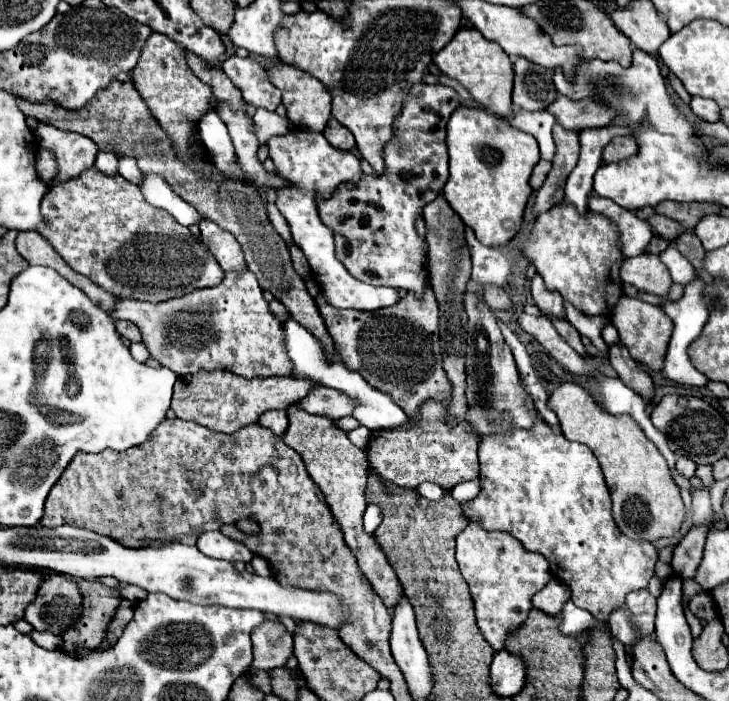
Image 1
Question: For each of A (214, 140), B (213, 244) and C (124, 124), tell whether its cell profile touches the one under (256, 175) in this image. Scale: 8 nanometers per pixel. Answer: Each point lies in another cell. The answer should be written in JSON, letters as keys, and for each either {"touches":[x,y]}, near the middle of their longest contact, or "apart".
{"A":{"touches":[227,132]},"B":"apart","C":{"touches":[255,186]}}

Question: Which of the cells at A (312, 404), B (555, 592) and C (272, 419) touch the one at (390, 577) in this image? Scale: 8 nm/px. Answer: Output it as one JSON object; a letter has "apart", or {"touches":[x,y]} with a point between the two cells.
{"A":{"touches":[313,413]},"B":"apart","C":{"touches":[288,423]}}

